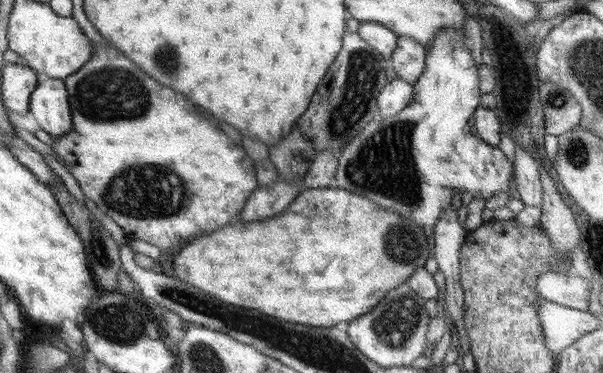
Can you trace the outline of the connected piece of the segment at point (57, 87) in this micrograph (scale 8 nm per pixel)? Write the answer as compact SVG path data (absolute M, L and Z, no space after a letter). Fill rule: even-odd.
M48 77L40 82L31 95L30 111L40 129L53 137L66 135L68 131L72 131L71 100L62 79Z

